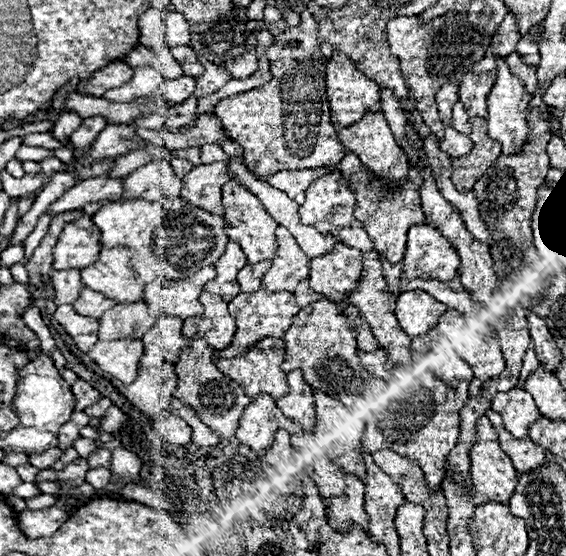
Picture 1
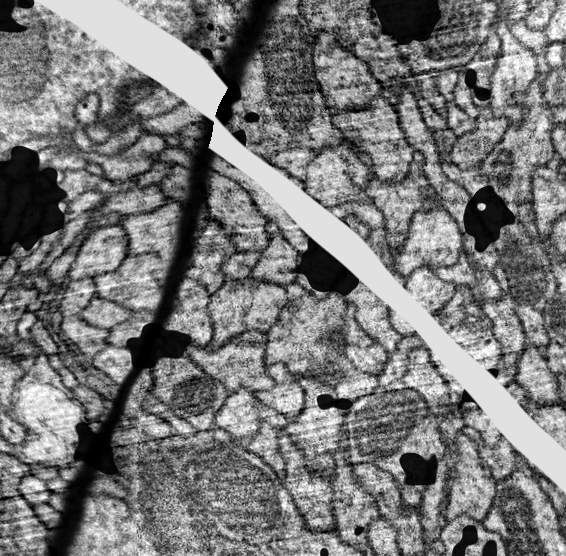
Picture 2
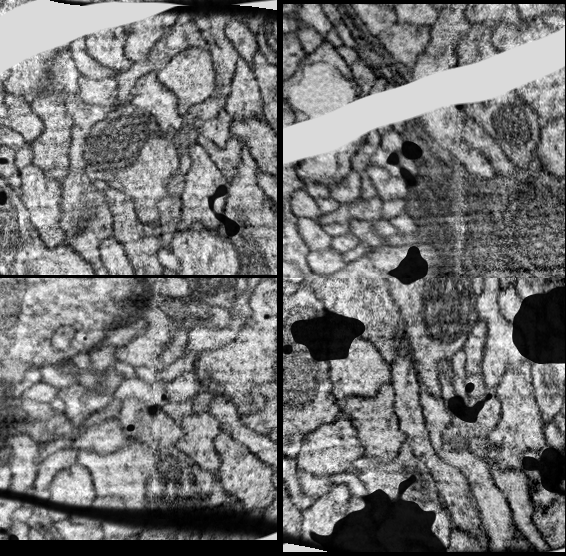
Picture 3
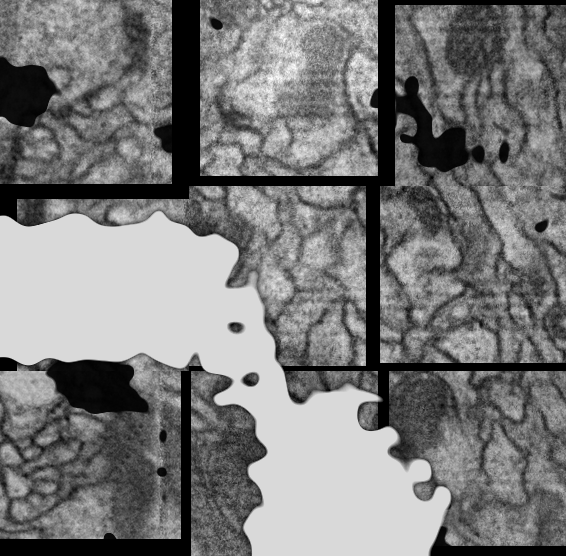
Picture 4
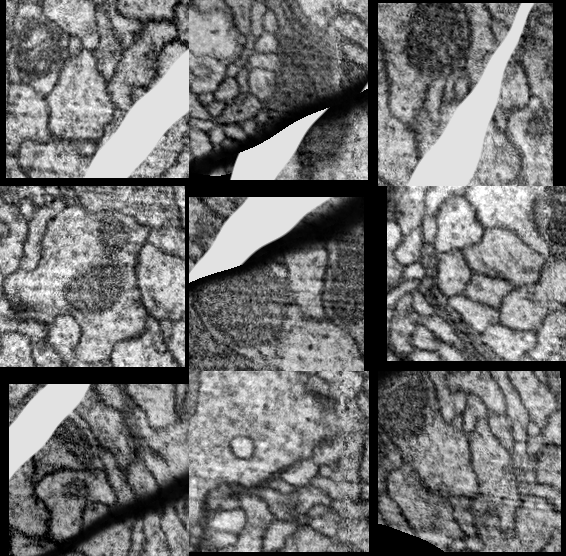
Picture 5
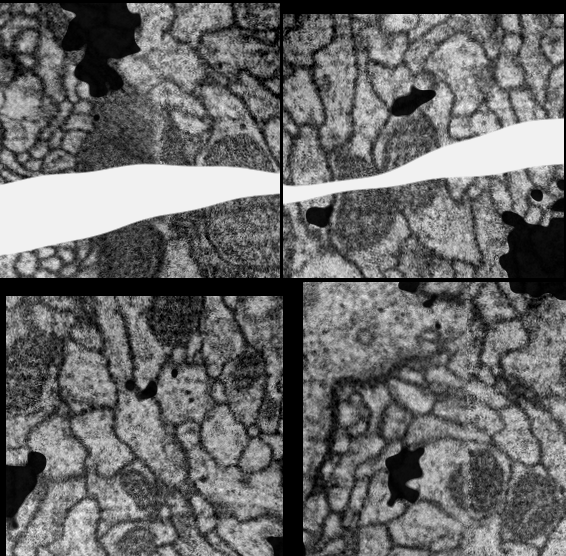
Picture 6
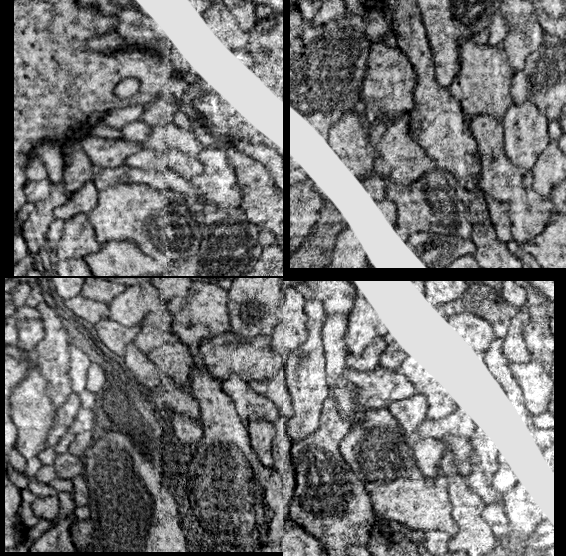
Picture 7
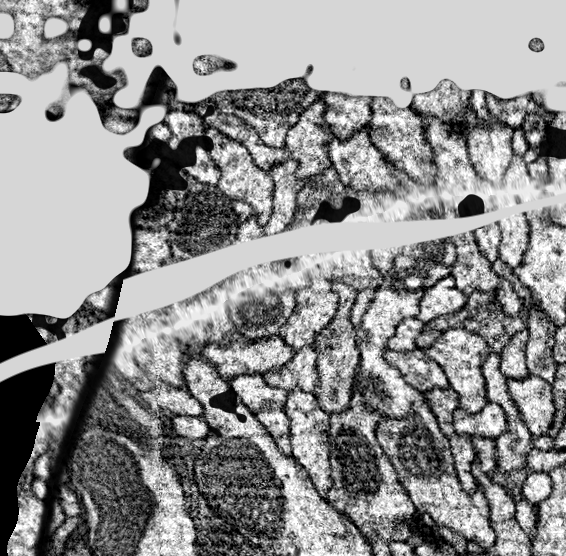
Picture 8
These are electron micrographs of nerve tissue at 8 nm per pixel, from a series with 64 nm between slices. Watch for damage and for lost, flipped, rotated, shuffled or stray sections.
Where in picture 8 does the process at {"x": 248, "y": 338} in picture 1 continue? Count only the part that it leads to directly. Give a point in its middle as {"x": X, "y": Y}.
{"x": 261, "y": 304}

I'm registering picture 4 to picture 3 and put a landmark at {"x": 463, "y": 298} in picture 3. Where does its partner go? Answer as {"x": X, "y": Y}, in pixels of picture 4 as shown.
{"x": 490, "y": 40}

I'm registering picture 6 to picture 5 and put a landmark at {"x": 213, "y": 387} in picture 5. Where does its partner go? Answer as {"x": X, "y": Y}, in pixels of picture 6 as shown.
{"x": 338, "y": 287}

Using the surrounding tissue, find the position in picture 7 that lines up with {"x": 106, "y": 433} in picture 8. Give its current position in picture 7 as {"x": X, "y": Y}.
{"x": 117, "y": 430}

